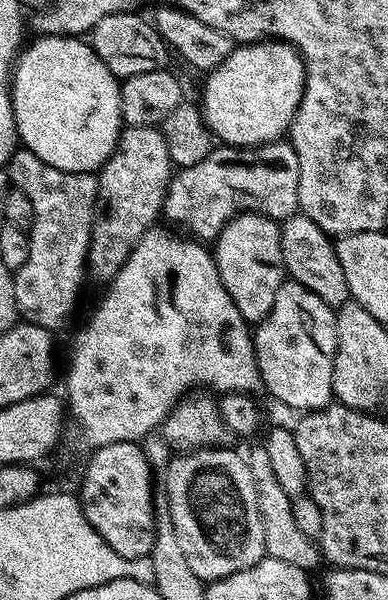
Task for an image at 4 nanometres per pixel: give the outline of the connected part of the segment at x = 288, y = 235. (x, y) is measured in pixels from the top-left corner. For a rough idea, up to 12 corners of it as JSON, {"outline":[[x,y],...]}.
{"outline":[[311,218],[280,225],[288,279],[340,306],[337,245]]}

